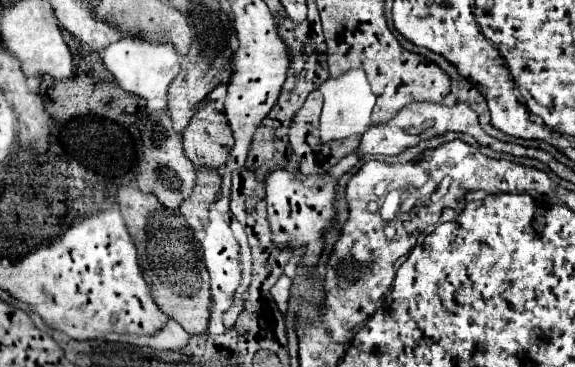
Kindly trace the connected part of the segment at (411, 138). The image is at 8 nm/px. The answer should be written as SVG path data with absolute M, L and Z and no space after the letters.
M416 102L410 104L408 108L402 108L396 118L392 118L384 126L370 126L366 134L362 136L362 142L358 146L358 154L384 154L384 156L396 156L404 152L410 146L416 146L424 140L430 140L434 136L442 136L446 132L464 132L474 136L482 146L496 148L498 150L498 140L488 136L478 122L476 112L468 104L454 104L454 106L444 106L444 104L434 104L434 102Z

